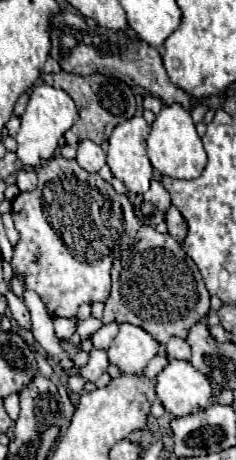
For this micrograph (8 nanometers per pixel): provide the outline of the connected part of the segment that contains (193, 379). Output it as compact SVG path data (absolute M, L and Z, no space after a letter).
M171 358L155 378L155 392L163 408L179 418L207 408L211 382L191 362Z

